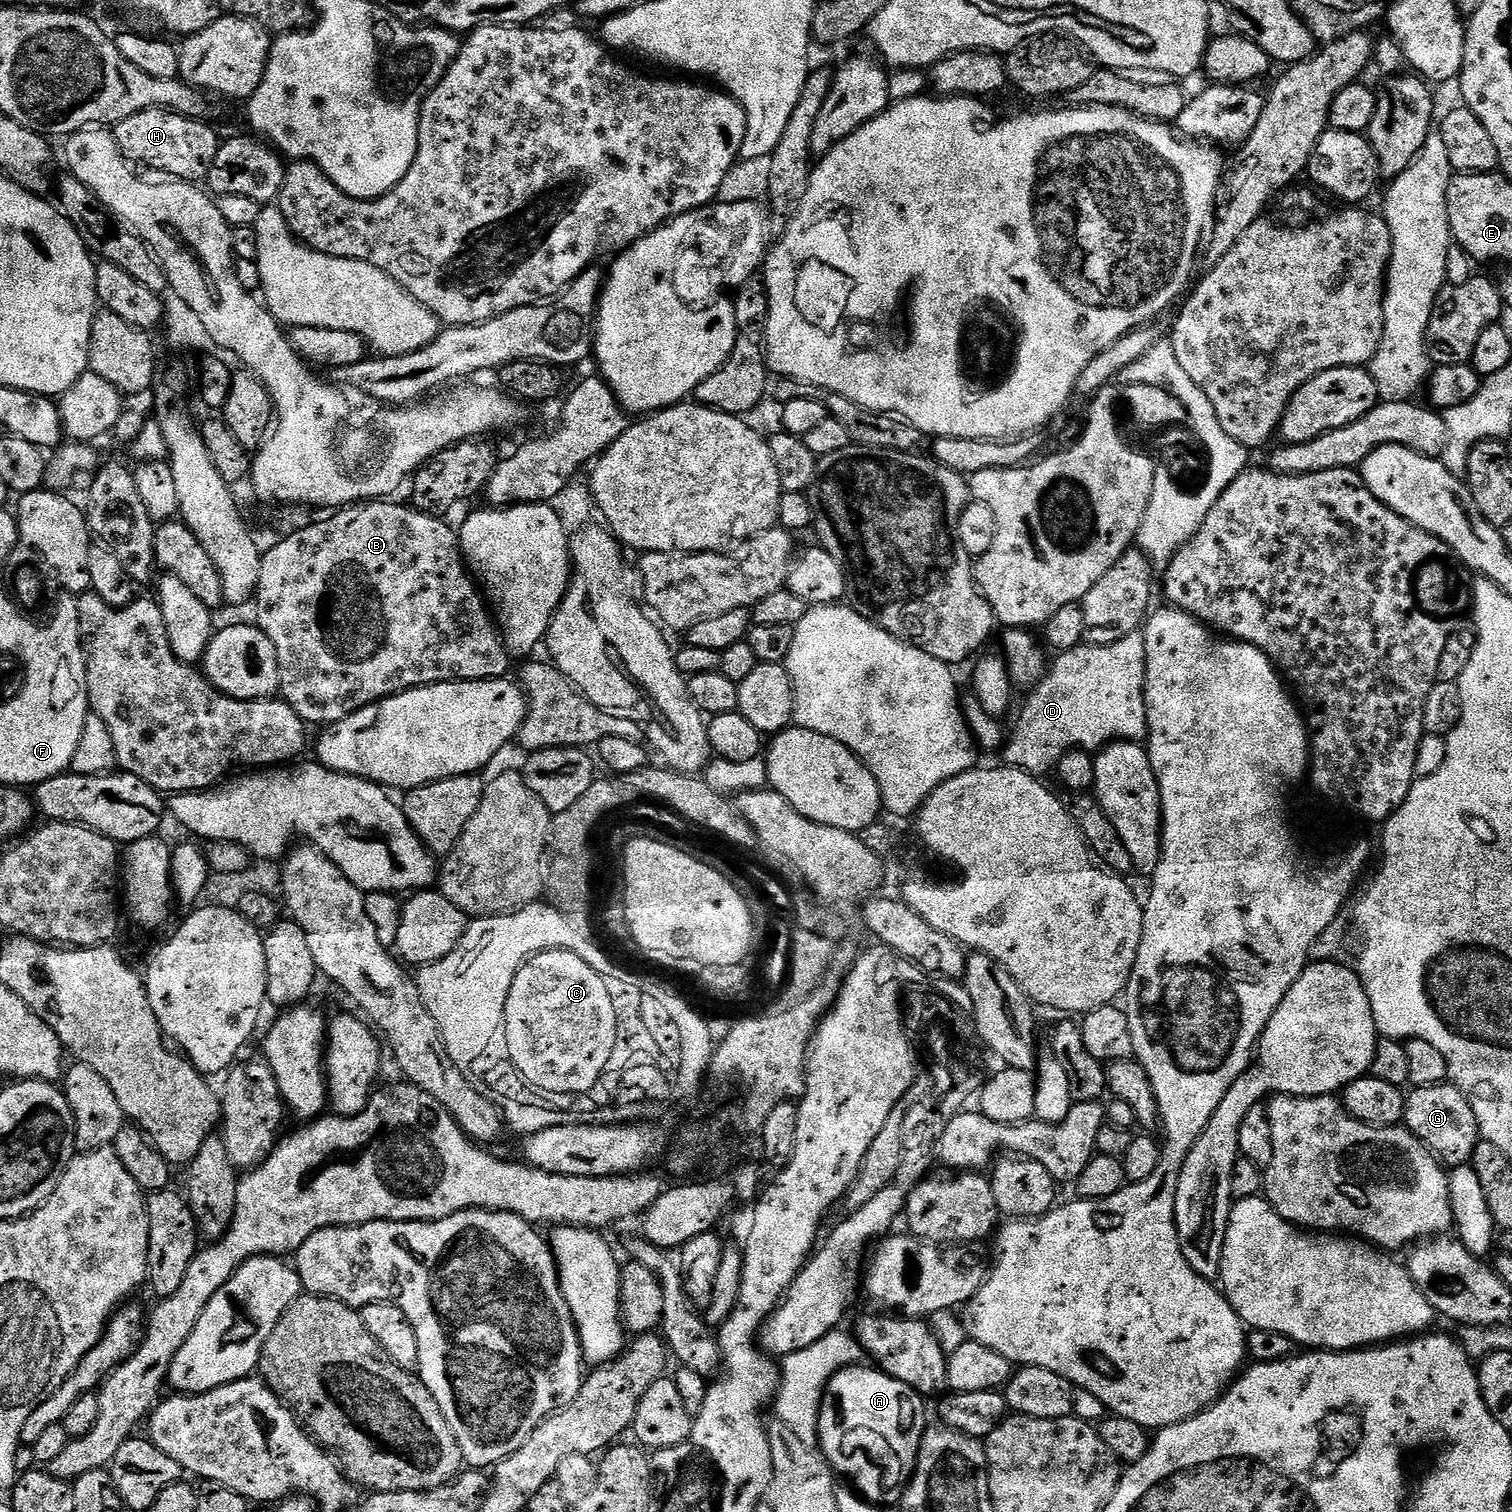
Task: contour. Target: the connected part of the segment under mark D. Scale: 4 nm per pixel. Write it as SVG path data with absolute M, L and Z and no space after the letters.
M1141 631L1132 632L1111 644L1091 645L1087 642L1057 655L1043 680L1026 700L1014 730L1007 735L1002 748L1003 763L1035 776L1048 775L1061 756L1070 749L1095 751L1113 740L1137 741L1147 735L1148 712L1145 710L1145 638Z

